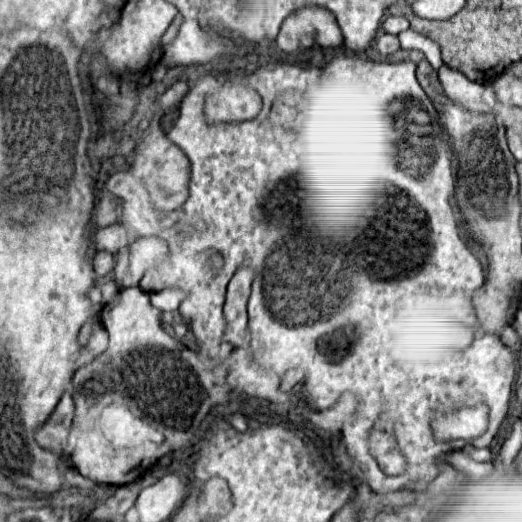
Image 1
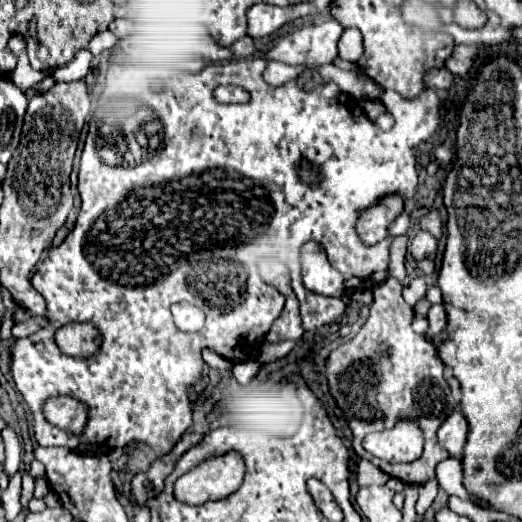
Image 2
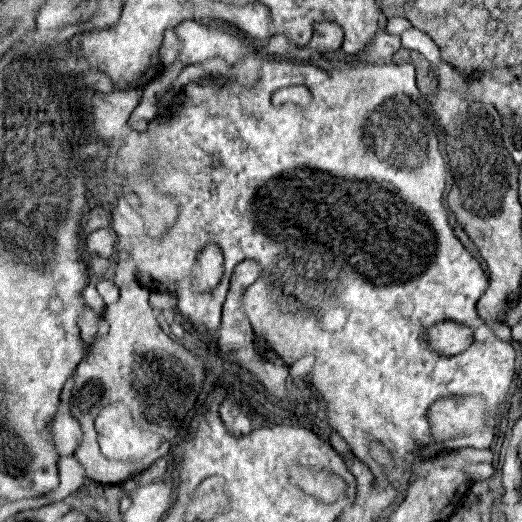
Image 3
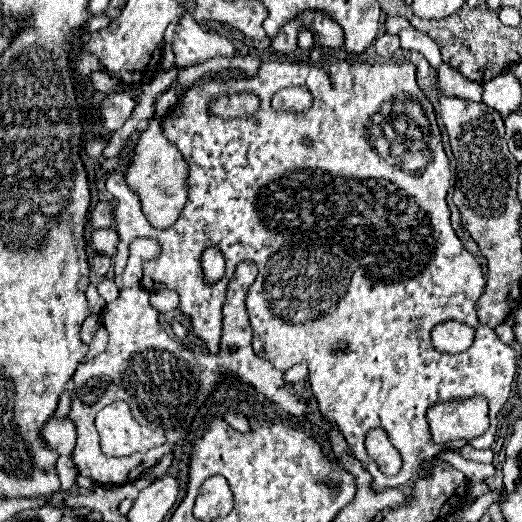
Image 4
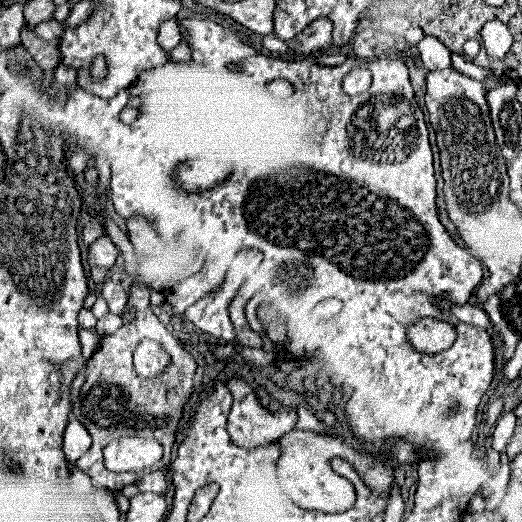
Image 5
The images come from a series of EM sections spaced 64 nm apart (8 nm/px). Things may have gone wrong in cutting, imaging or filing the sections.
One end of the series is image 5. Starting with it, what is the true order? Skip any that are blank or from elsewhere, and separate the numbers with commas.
5, 2, 3, 4, 1

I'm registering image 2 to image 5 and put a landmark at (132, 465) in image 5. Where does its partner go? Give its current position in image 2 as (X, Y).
(396, 459)

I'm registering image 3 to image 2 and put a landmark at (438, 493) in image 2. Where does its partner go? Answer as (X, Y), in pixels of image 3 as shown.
(83, 493)

